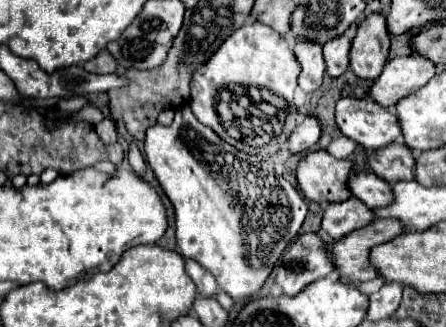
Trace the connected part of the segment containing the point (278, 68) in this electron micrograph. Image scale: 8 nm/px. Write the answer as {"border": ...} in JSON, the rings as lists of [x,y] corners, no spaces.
{"border":[[[253,21],[249,25],[239,27],[229,39],[223,41],[223,45],[213,53],[213,57],[209,57],[209,61],[205,65],[201,65],[201,69],[197,69],[197,73],[193,73],[193,83],[191,83],[191,109],[197,115],[197,119],[205,125],[209,125],[211,129],[215,129],[215,133],[227,141],[229,145],[241,149],[241,151],[253,151],[249,149],[249,145],[241,139],[233,139],[229,137],[229,133],[225,133],[225,129],[221,129],[221,119],[217,117],[217,89],[223,89],[223,85],[253,85],[253,87],[265,87],[271,93],[277,93],[279,97],[285,97],[285,101],[293,101],[293,93],[297,87],[297,75],[299,75],[299,63],[293,57],[291,47],[287,45],[287,41],[273,31],[271,27]]]}

